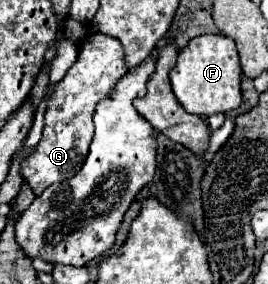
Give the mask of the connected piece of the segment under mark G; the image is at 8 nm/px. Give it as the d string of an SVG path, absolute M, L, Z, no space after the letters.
M92 33L80 45L76 63L68 69L64 79L58 85L54 85L54 93L48 99L42 139L36 145L36 151L22 163L22 177L30 183L34 195L42 195L42 191L52 183L70 179L80 171L94 135L94 107L102 99L102 95L110 95L114 83L118 83L118 79L126 71L128 65L124 61L124 47L118 39L102 33Z

